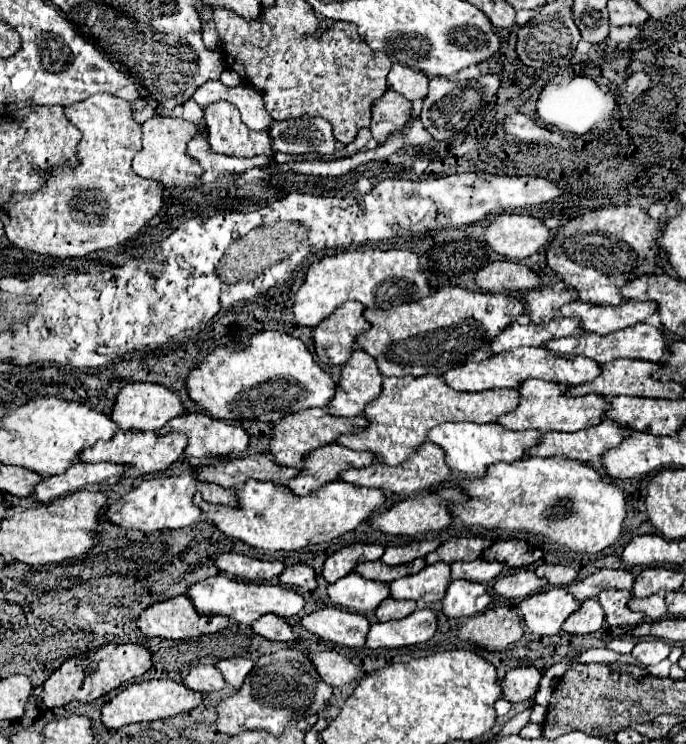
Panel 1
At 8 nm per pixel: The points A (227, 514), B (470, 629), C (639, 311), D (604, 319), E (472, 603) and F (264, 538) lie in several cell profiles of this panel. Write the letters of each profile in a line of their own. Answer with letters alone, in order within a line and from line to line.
A F
B
C D
E

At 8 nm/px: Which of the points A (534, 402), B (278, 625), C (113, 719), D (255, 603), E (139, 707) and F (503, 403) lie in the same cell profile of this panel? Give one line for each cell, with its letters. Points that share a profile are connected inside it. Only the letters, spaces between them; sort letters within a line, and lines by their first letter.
A
B
C E
D
F

